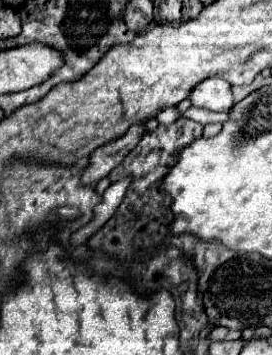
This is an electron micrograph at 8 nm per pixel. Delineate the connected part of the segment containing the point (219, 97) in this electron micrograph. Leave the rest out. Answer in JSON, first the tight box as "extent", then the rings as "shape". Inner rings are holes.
{"extent":[189,77,233,111],"shape":[[[209,77],[203,83],[197,83],[189,93],[193,107],[203,107],[211,111],[229,111],[233,107],[231,85],[221,77]]]}

